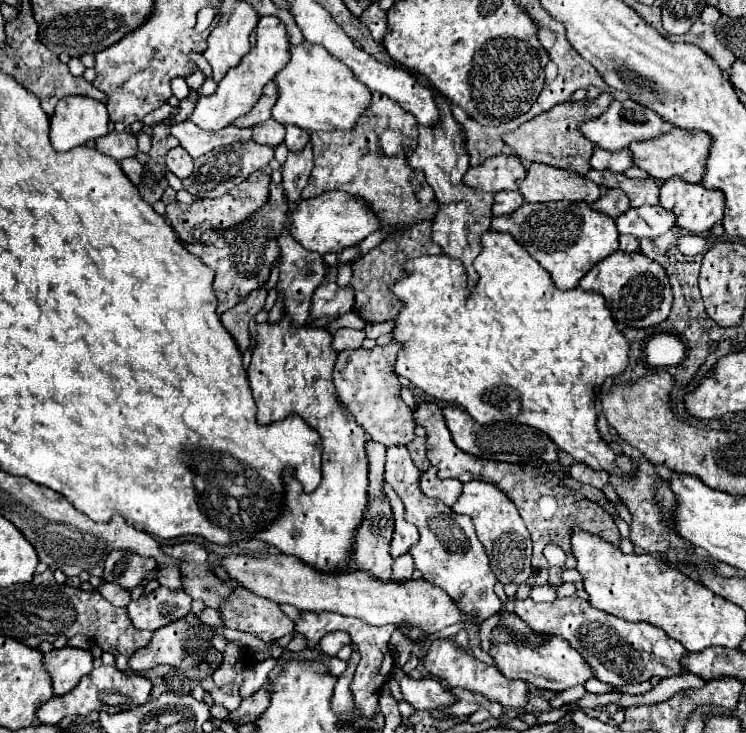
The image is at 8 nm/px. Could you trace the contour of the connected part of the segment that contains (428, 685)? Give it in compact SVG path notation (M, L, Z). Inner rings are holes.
M395 669L391 677L399 683L403 699L409 701L415 709L433 711L455 701L453 695L445 691L437 679L413 679L405 675L401 669Z

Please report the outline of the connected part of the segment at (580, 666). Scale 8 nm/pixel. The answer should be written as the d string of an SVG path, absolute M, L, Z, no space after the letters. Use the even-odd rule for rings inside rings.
M553 637L549 639L547 645L533 649L527 647L523 643L505 643L505 645L491 645L489 655L495 659L499 671L507 677L507 679L523 679L527 683L533 683L539 689L551 689L551 691L565 691L573 685L585 685L589 679L593 679L595 675L591 675L591 667L587 667L587 661L583 661L583 657L575 651L575 647L571 647L571 643L567 643L565 639Z

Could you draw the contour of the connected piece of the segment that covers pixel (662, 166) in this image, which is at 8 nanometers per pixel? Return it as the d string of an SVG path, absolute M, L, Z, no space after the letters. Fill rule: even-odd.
M675 127L669 133L661 135L659 139L645 141L645 143L631 143L629 149L635 157L635 165L645 169L651 177L659 181L671 177L683 177L689 183L699 183L705 175L707 155L711 151L711 137L705 131L683 131Z

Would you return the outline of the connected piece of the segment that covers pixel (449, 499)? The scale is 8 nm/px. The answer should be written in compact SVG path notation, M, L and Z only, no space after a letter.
M429 467L421 475L419 483L421 483L421 491L427 497L441 499L449 507L457 501L457 497L461 495L461 487L463 487L463 483L459 479L437 479L437 469L435 467Z

